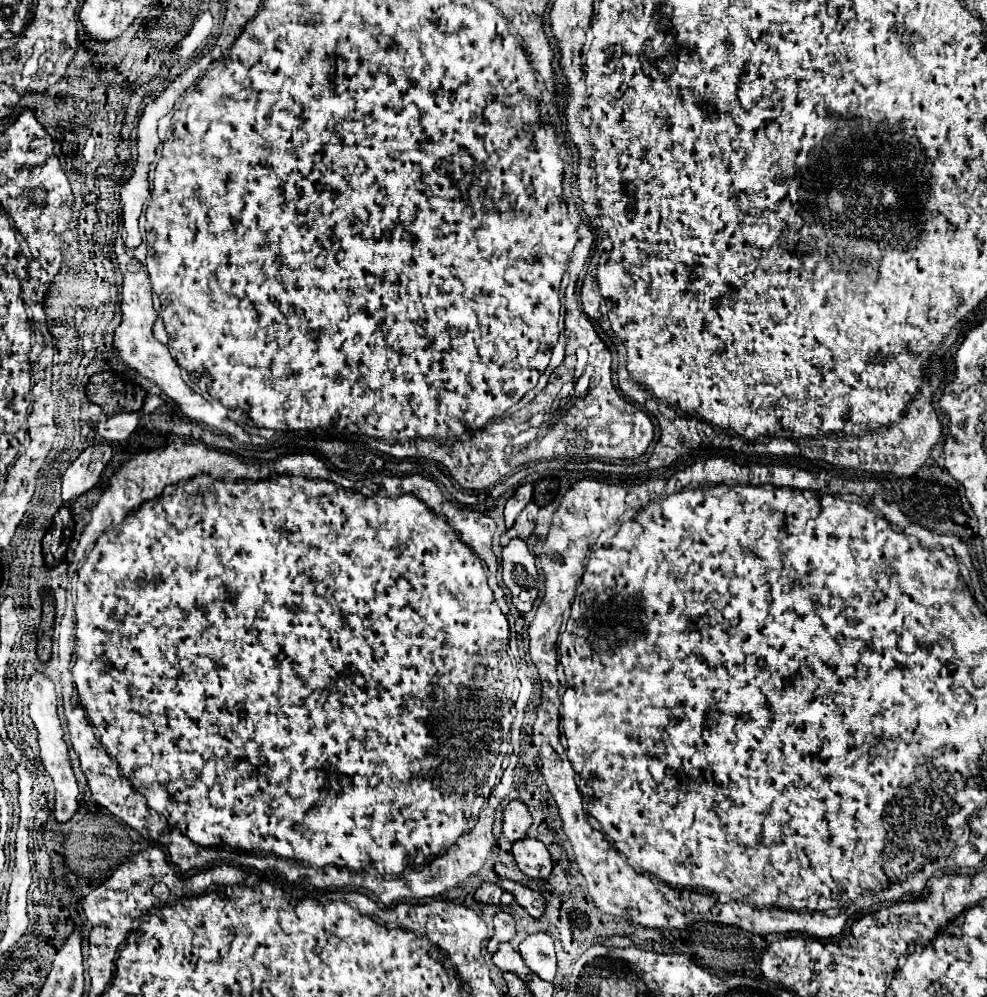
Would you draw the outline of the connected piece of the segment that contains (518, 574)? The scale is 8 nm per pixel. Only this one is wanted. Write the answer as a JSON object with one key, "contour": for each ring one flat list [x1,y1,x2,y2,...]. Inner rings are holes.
{"contour":[[514,537,502,549,502,569,504,585,512,593,514,607,522,613,528,613,538,597,538,571,526,541]]}

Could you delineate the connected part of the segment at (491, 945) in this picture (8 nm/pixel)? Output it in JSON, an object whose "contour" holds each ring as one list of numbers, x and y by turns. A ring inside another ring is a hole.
{"contour":[[498,911,494,915,494,935,488,941,488,953,494,955,500,943,512,941,512,939,514,939,514,919,506,911]]}

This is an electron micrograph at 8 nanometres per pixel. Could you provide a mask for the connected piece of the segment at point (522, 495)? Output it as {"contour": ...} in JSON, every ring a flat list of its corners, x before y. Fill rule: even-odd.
{"contour":[[526,483,520,489,516,489,516,493,506,501,506,509,504,509,504,519,506,519,506,527,510,527,514,523,514,519,518,517,518,513,532,501,532,485]]}

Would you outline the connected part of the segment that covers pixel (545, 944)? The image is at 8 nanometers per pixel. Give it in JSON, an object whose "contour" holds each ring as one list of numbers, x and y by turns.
{"contour":[[534,933,528,935,520,943,520,955,524,963,540,975,544,981,554,981,556,977,556,953,554,953,554,941,546,933]]}

